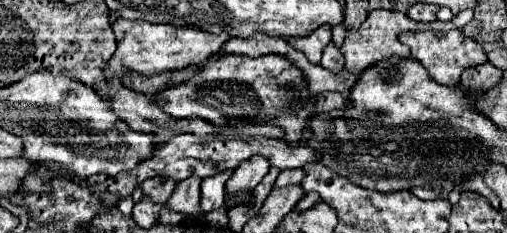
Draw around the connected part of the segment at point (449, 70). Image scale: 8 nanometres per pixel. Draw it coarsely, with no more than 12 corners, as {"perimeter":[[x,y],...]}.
{"perimeter":[[463,31],[399,37],[439,85],[487,61]]}

